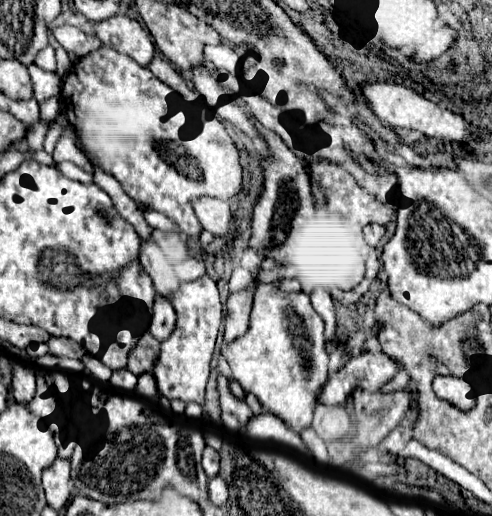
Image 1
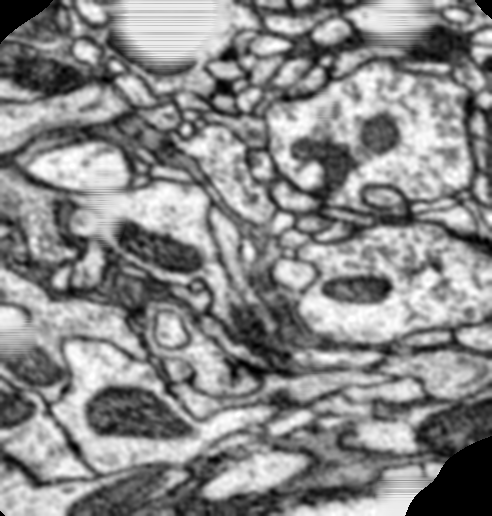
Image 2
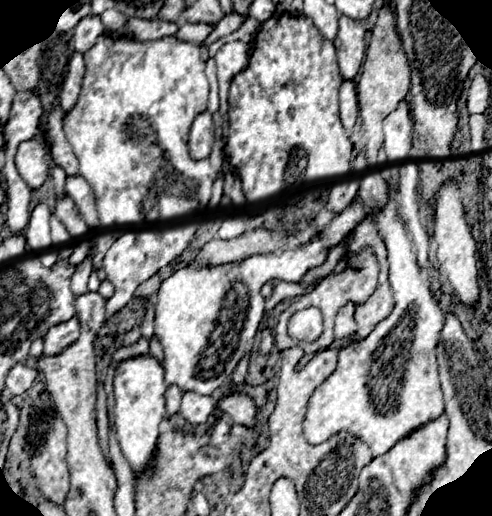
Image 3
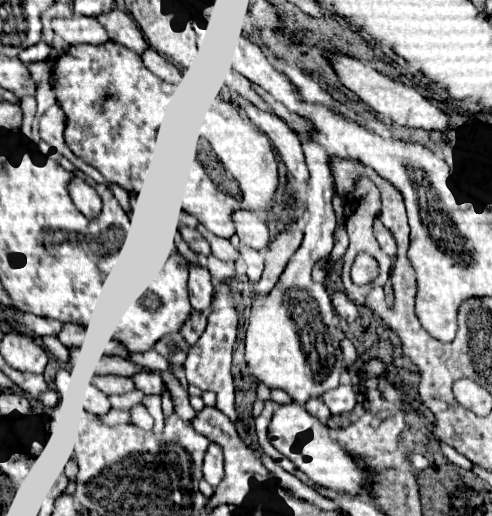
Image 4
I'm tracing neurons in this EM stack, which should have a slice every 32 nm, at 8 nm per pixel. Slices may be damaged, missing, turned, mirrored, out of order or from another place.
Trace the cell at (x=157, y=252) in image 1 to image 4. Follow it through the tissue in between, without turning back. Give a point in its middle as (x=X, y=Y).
(x=201, y=285)

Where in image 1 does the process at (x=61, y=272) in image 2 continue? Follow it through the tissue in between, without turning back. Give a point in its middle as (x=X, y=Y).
(x=400, y=382)

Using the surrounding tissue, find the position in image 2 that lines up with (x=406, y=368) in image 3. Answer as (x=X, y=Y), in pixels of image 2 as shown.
(x=138, y=431)

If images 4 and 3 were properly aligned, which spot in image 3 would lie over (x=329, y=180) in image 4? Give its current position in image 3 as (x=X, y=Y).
(x=347, y=236)

